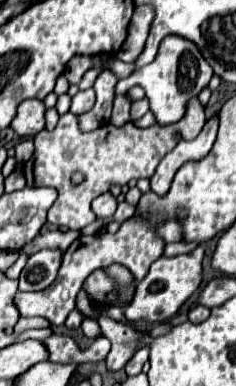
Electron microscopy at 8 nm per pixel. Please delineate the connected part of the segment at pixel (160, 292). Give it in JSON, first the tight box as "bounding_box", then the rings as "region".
{"bounding_box":[125,245,205,323],"region":[[[199,245],[195,251],[187,253],[187,255],[175,255],[175,257],[159,257],[149,273],[145,275],[143,281],[139,281],[135,297],[131,299],[131,303],[125,307],[125,317],[129,321],[147,321],[147,323],[163,323],[167,319],[171,319],[179,307],[197,291],[197,287],[201,285],[203,279],[203,263],[205,257],[205,248]]]}

